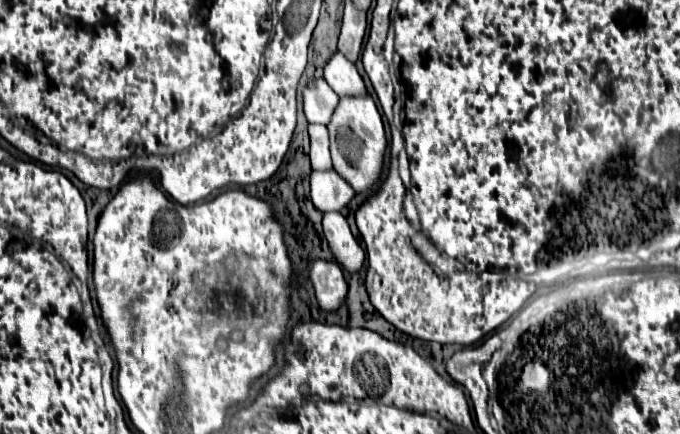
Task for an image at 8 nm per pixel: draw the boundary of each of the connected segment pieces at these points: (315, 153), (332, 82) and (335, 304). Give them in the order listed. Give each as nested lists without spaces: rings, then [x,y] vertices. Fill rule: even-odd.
[[[309,124],[309,138],[311,138],[311,166],[315,170],[329,170],[331,156],[329,156],[329,134],[327,128],[321,124]]]
[[[339,50],[329,58],[329,62],[325,64],[325,80],[327,84],[339,94],[339,96],[351,96],[351,94],[363,94],[365,92],[365,84],[355,68],[353,62],[349,62],[345,58],[345,54],[341,54]]]
[[[313,258],[309,264],[309,278],[323,310],[337,310],[347,296],[347,282],[337,262]]]

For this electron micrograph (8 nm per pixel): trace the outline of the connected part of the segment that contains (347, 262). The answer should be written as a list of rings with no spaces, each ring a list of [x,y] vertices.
[[[323,212],[323,234],[339,264],[349,272],[357,272],[363,266],[365,252],[353,238],[347,220],[339,212]]]

